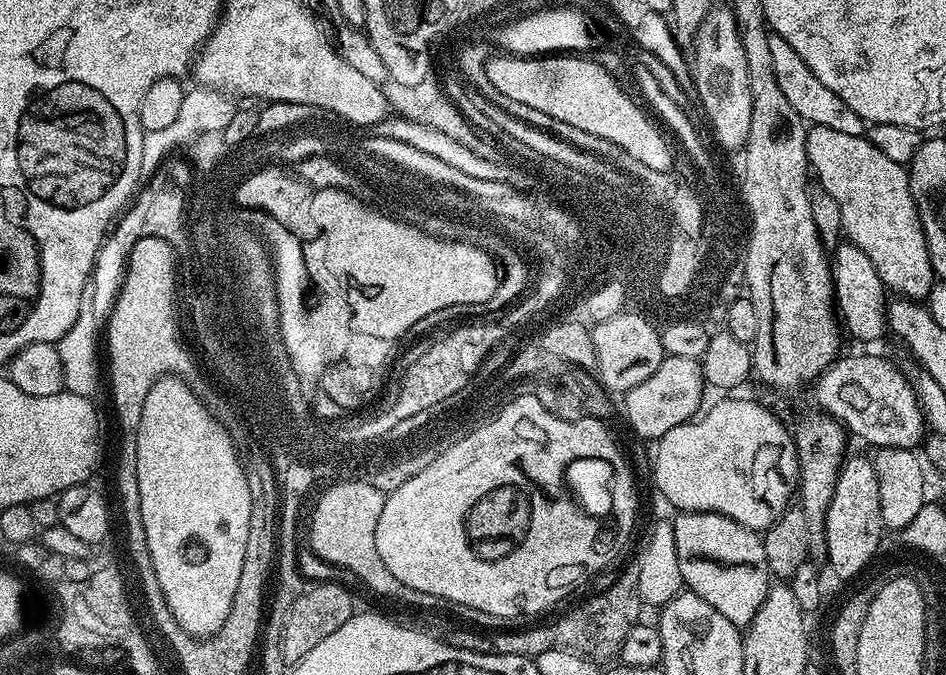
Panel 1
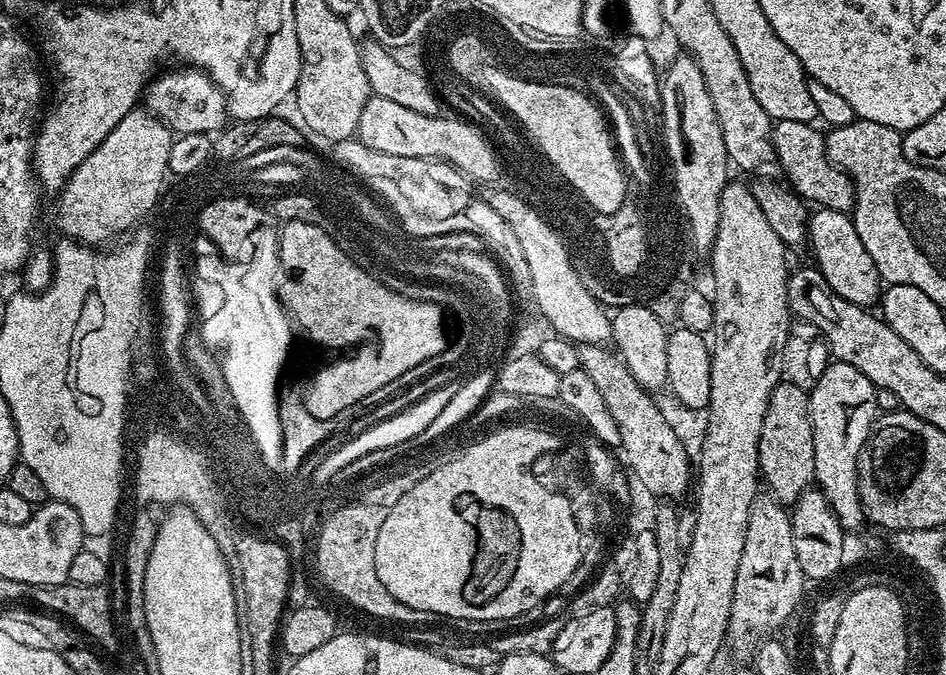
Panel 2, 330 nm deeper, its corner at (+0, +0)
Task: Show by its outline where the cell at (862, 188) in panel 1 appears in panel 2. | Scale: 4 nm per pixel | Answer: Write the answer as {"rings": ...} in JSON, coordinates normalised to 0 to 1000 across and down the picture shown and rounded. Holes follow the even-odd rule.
{"rings":[[[822,178],[816,187],[820,236],[827,255],[833,259],[832,271],[836,281],[859,304],[900,316],[905,307],[905,276],[887,246],[879,241],[871,215],[871,204],[870,194],[866,196],[863,187],[852,181]]]}

